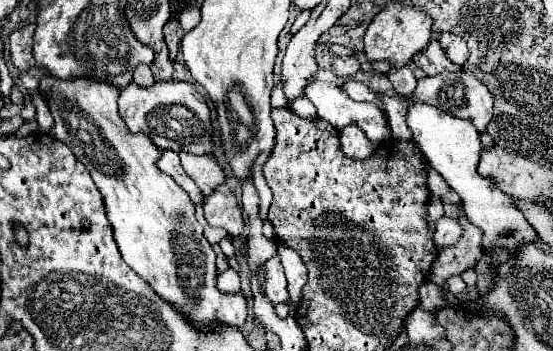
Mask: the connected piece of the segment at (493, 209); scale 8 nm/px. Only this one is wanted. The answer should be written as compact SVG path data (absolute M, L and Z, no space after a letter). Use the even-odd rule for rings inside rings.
M406 95L408 107L406 107L406 123L412 129L414 137L412 141L418 145L420 153L426 157L426 161L446 179L446 183L460 195L466 217L484 231L484 239L482 239L482 247L486 249L486 253L490 255L490 265L496 267L498 263L502 263L502 259L508 259L512 251L516 251L516 247L522 241L536 241L536 231L532 229L532 225L524 219L524 215L516 209L514 201L510 197L506 197L502 191L498 191L490 179L484 179L476 173L476 165L480 159L480 151L482 151L482 143L478 139L478 131L470 121L446 115L442 109L438 107L430 107L418 99L414 99L412 95ZM498 235L512 235L512 239L504 239L498 241Z

